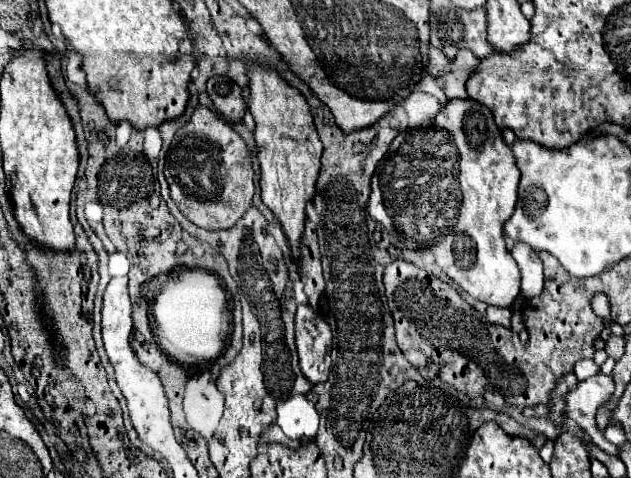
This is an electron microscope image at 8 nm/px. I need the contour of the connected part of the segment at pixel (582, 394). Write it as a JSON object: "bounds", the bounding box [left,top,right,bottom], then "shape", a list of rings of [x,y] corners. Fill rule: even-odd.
{"bounds":[566,373,614,429],"shape":[[[598,373],[586,381],[580,381],[578,387],[566,399],[566,411],[582,411],[590,417],[590,429],[598,429],[596,413],[602,405],[610,401],[614,393],[612,377]]]}

